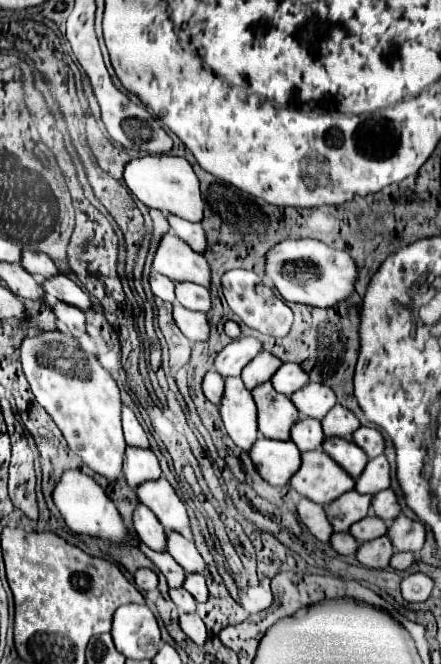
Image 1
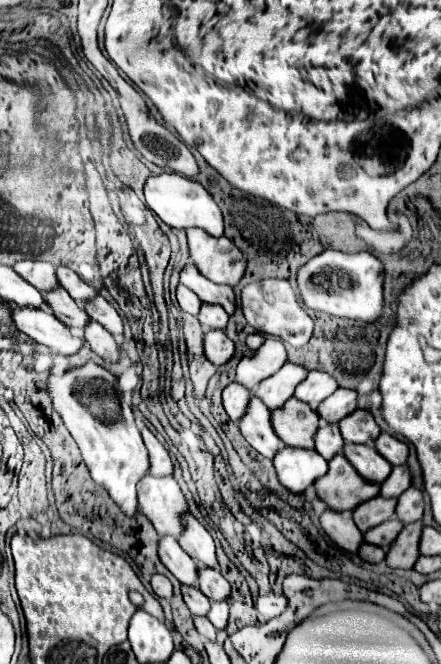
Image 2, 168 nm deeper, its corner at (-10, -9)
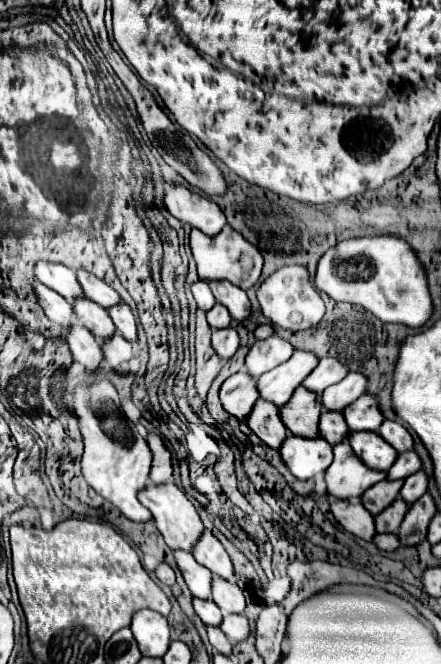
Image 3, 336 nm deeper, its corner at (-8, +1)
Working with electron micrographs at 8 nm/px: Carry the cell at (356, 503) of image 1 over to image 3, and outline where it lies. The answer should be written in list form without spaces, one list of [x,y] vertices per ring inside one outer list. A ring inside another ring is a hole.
[[[381,480],[375,486],[371,486],[363,496],[363,506],[377,516],[379,512],[383,512],[393,500],[395,496],[399,496],[399,490],[403,486],[403,480]]]

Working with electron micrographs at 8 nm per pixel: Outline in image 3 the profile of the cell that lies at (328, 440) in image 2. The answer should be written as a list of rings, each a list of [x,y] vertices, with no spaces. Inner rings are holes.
[[[323,410],[319,430],[321,430],[321,438],[325,438],[329,444],[339,444],[349,436],[349,426],[341,412]]]

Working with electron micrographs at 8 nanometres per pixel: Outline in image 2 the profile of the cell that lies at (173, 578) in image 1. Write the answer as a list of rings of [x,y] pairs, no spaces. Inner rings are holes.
[[[183,584],[181,592],[183,592],[183,600],[185,600],[185,604],[187,604],[187,608],[191,610],[193,616],[207,616],[209,600],[199,588],[191,588],[191,586]]]

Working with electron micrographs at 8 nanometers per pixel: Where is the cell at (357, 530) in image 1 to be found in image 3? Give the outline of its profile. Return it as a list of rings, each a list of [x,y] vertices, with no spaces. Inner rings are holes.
[[[401,496],[395,498],[395,502],[389,508],[385,508],[381,514],[375,516],[377,532],[397,532],[407,510],[409,510],[409,504]]]

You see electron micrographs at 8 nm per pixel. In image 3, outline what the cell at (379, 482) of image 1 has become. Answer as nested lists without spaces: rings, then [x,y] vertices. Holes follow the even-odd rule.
[[[415,450],[401,452],[395,460],[395,464],[389,468],[387,478],[389,480],[401,480],[401,478],[407,478],[407,476],[415,474],[417,470],[421,470],[421,458],[417,456],[417,452]]]

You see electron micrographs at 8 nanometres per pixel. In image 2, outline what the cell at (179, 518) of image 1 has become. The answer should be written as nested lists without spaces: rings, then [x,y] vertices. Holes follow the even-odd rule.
[[[187,510],[187,516],[183,516],[183,536],[179,536],[177,542],[191,558],[211,568],[217,566],[213,538],[189,510]]]

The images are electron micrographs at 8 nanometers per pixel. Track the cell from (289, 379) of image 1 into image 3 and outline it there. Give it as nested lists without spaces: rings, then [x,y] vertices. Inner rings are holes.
[[[321,358],[319,366],[303,380],[303,386],[315,394],[321,394],[329,384],[337,384],[347,376],[349,368],[337,358]]]

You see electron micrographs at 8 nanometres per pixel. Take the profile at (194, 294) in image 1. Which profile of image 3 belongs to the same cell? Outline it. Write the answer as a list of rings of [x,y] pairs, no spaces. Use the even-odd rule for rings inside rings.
[[[215,304],[209,312],[207,312],[207,322],[211,328],[219,330],[219,328],[225,328],[231,324],[231,314],[229,310],[225,310],[225,306],[221,304]]]

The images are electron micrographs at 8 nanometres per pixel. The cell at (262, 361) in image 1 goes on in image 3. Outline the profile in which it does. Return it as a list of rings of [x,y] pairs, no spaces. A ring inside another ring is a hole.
[[[295,350],[287,362],[265,372],[257,380],[261,398],[273,402],[275,406],[283,406],[291,398],[295,388],[305,380],[305,376],[309,376],[315,370],[317,362],[319,358],[313,352]]]

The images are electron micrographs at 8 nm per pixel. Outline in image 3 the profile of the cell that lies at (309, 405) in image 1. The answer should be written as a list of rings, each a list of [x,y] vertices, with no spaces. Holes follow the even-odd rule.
[[[349,372],[341,382],[329,386],[321,394],[321,404],[327,410],[345,410],[361,394],[365,394],[365,376],[357,372]]]

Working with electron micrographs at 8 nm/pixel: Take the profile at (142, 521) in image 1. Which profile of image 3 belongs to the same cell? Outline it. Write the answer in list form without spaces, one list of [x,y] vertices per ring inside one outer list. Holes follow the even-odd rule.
[[[181,550],[173,552],[173,554],[175,554],[177,566],[181,568],[183,578],[187,582],[191,594],[195,598],[209,600],[211,598],[211,580],[213,580],[213,574],[209,570],[205,570],[205,566],[197,564],[193,554],[187,554],[187,552],[181,552]]]

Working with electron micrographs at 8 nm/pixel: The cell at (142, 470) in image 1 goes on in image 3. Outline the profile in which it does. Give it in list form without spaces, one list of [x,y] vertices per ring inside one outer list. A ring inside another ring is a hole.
[[[175,482],[145,486],[139,492],[139,502],[153,514],[153,520],[171,550],[185,550],[185,552],[193,550],[193,546],[195,546],[197,538],[201,538],[205,526],[195,510],[195,506],[185,498],[183,490]]]

